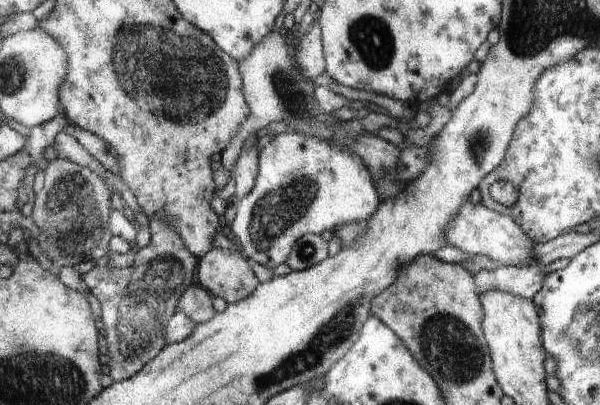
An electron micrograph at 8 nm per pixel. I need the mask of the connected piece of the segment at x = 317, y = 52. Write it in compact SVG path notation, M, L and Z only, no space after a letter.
M317 18L307 34L299 38L301 42L294 47L294 62L302 74L311 81L321 75L326 68L322 52L322 37Z

